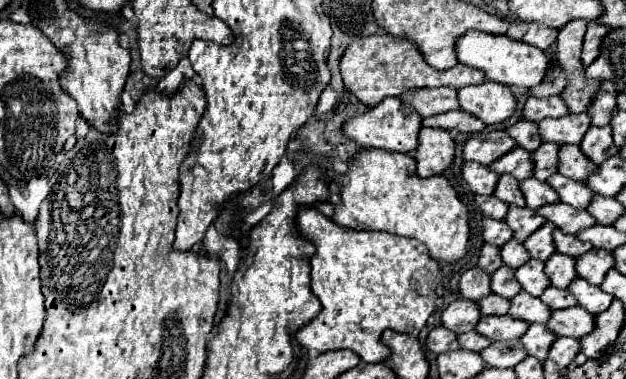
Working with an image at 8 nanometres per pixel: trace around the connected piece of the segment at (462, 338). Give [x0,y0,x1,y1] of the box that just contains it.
[458,332,490,352]

